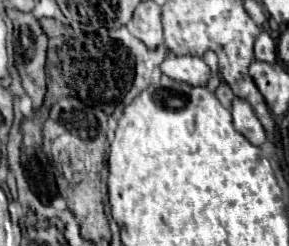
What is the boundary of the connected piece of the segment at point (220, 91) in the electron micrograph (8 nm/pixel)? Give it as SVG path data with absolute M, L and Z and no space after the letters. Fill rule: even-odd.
M221 82L221 84L219 84L219 88L215 90L215 96L219 98L219 102L221 102L225 108L231 108L233 92L231 92L231 88L227 86L227 82Z

